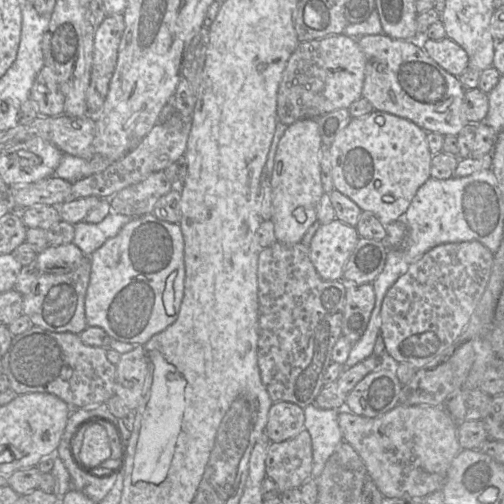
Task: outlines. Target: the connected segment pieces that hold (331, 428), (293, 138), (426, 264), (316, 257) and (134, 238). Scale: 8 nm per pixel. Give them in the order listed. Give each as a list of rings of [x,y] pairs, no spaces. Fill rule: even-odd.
[[[315,404],[304,409],[304,427],[310,433],[312,440],[312,471],[311,476],[318,479],[329,457],[344,441],[338,423],[336,409],[322,409]]]
[[[314,118],[301,119],[288,126],[278,143],[270,180],[273,190],[271,221],[274,224],[277,242],[284,244],[302,242],[305,233],[317,221],[320,200],[325,193],[321,180],[321,147],[318,124]],[[298,207],[305,209],[304,222],[299,222],[294,217],[294,211]]]
[[[468,241],[459,243],[441,244],[426,252],[419,260],[410,265],[407,272],[402,275],[388,290],[381,306],[381,335],[384,340],[385,349],[399,363],[409,363],[416,369],[423,368],[433,362],[444,351],[451,347],[468,324],[474,310],[476,309],[490,279],[494,262],[494,253],[479,241]]]
[[[334,219],[322,224],[310,243],[311,261],[325,280],[341,280],[360,236],[356,227]]]
[[[147,214],[133,218],[119,233],[90,255],[91,274],[85,298],[88,326],[100,327],[111,338],[144,345],[154,335],[173,324],[184,297],[184,239],[178,223],[169,223]]]

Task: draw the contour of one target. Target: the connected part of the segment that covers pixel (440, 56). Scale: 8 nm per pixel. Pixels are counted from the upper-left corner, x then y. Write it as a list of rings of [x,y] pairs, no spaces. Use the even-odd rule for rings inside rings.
[[[448,37],[441,40],[417,40],[423,50],[443,69],[458,77],[468,68],[468,55],[456,42]]]

